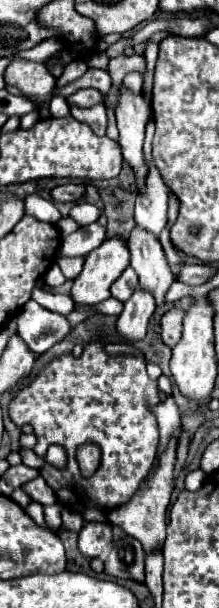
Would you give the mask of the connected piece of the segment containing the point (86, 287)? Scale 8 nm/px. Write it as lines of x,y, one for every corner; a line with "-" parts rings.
107,238
99,248
85,256
83,272
73,280
71,298
77,306
95,306
111,298
111,284
129,266
125,240

